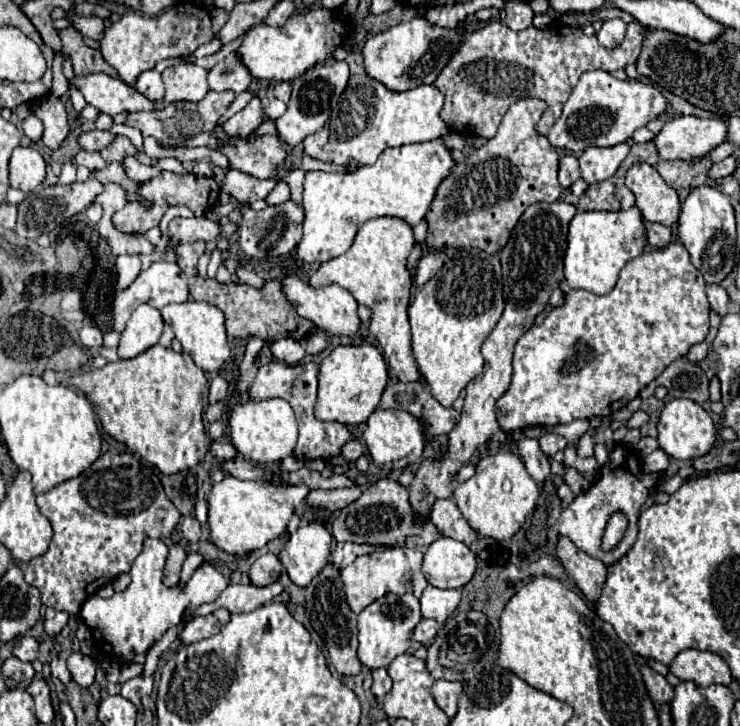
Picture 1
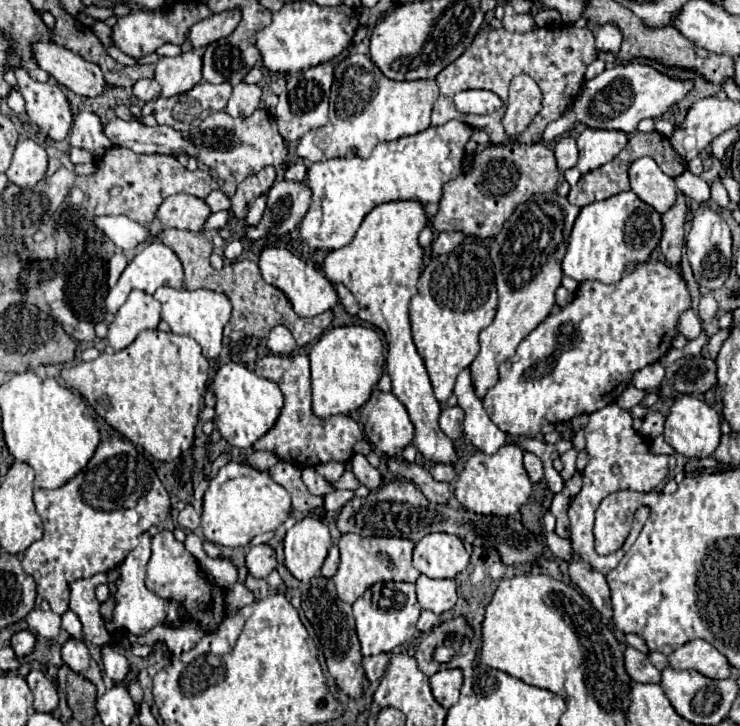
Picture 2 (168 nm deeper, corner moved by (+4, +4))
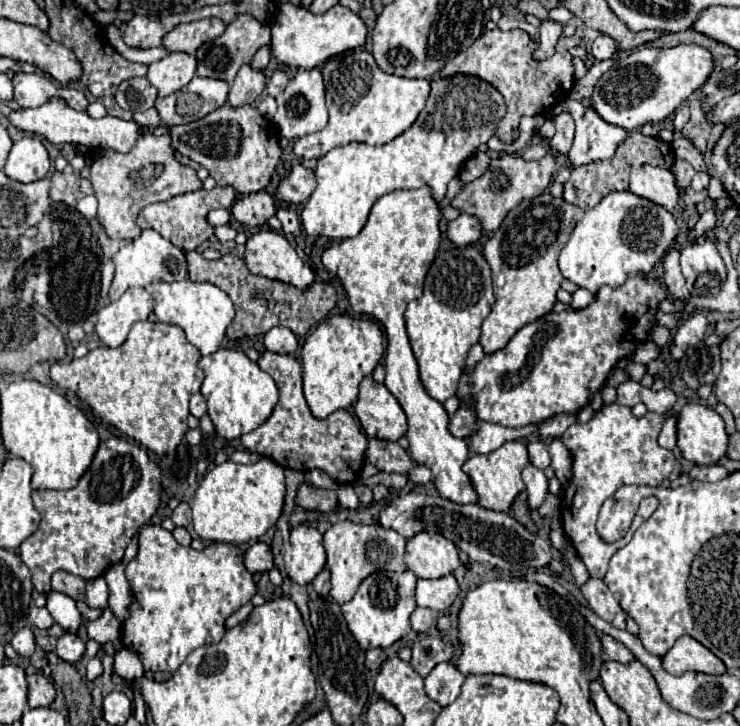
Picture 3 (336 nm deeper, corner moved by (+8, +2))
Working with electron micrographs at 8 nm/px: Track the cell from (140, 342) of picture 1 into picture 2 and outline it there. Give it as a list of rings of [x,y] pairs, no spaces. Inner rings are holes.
[[[132,290],[128,300],[114,314],[114,320],[108,326],[108,342],[114,350],[122,350],[134,342],[134,338],[146,330],[156,328],[160,322],[160,302],[154,296]]]

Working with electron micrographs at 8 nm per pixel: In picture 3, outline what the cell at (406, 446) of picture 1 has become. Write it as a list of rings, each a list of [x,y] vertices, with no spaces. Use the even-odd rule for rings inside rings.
[[[372,376],[362,380],[354,412],[368,438],[396,442],[408,430],[402,406],[388,388],[384,384],[376,384]]]

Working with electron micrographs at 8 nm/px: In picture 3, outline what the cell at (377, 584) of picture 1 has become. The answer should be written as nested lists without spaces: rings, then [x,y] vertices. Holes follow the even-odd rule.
[[[348,520],[334,524],[326,534],[324,534],[324,550],[328,556],[328,570],[332,574],[332,588],[330,596],[338,604],[346,604],[352,600],[354,592],[358,590],[360,582],[368,578],[374,572],[390,570],[390,572],[404,572],[404,546],[406,538],[396,534],[394,530],[384,530],[382,526],[376,524],[352,524]]]

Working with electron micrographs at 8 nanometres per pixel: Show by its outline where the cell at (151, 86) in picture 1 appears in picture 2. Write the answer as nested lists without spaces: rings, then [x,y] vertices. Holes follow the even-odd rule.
[[[142,78],[134,84],[132,88],[132,94],[142,100],[142,102],[150,102],[150,100],[156,100],[160,96],[160,84],[156,80],[148,80],[148,78]]]

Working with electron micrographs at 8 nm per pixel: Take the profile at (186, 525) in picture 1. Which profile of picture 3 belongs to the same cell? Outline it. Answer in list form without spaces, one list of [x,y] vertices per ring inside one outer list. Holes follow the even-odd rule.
[[[180,502],[180,506],[172,512],[172,522],[176,526],[188,526],[192,522],[192,510],[186,502]]]

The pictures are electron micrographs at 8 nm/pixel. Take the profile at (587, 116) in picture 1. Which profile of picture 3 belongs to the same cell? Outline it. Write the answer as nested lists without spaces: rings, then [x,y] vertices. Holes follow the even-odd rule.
[[[700,46],[676,48],[640,48],[630,56],[622,56],[602,74],[592,92],[592,108],[596,114],[614,126],[628,132],[638,130],[646,122],[658,124],[668,118],[696,88],[700,88],[712,72],[712,56]]]

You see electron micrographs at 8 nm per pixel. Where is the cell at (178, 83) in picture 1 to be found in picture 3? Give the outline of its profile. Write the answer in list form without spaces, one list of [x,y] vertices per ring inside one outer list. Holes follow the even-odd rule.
[[[170,52],[162,60],[148,66],[146,78],[154,88],[158,88],[158,96],[164,98],[168,94],[180,92],[196,74],[196,58],[184,52]]]

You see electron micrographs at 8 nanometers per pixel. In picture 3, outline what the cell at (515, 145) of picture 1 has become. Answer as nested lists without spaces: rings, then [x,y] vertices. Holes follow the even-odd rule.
[[[504,152],[502,156],[490,160],[490,166],[486,168],[486,172],[478,180],[472,180],[472,182],[464,184],[460,194],[456,194],[452,198],[450,206],[456,208],[460,214],[476,216],[482,224],[482,230],[490,234],[490,232],[500,228],[502,220],[506,218],[506,214],[514,206],[518,206],[524,200],[532,200],[532,198],[540,196],[546,190],[546,186],[550,184],[552,174],[554,174],[554,158],[550,154],[546,154],[540,160],[530,160],[528,162],[522,156]]]

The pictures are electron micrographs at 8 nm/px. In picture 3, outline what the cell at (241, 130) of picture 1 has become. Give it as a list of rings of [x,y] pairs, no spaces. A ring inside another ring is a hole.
[[[242,66],[240,72],[234,78],[232,88],[230,88],[228,104],[232,108],[254,104],[254,100],[262,94],[264,88],[266,88],[264,74],[262,72],[254,72],[250,66]]]

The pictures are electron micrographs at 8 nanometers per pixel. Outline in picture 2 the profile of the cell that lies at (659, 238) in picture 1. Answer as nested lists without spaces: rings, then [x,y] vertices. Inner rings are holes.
[[[682,192],[676,194],[676,204],[662,216],[664,234],[660,240],[660,250],[668,264],[678,266],[684,246],[684,220],[688,212],[688,200]]]

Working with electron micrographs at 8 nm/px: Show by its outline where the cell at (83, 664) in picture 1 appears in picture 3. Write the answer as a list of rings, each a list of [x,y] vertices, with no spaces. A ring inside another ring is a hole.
[[[66,632],[62,638],[58,638],[56,654],[68,664],[76,664],[84,656],[84,650],[86,650],[86,644],[76,634]]]

